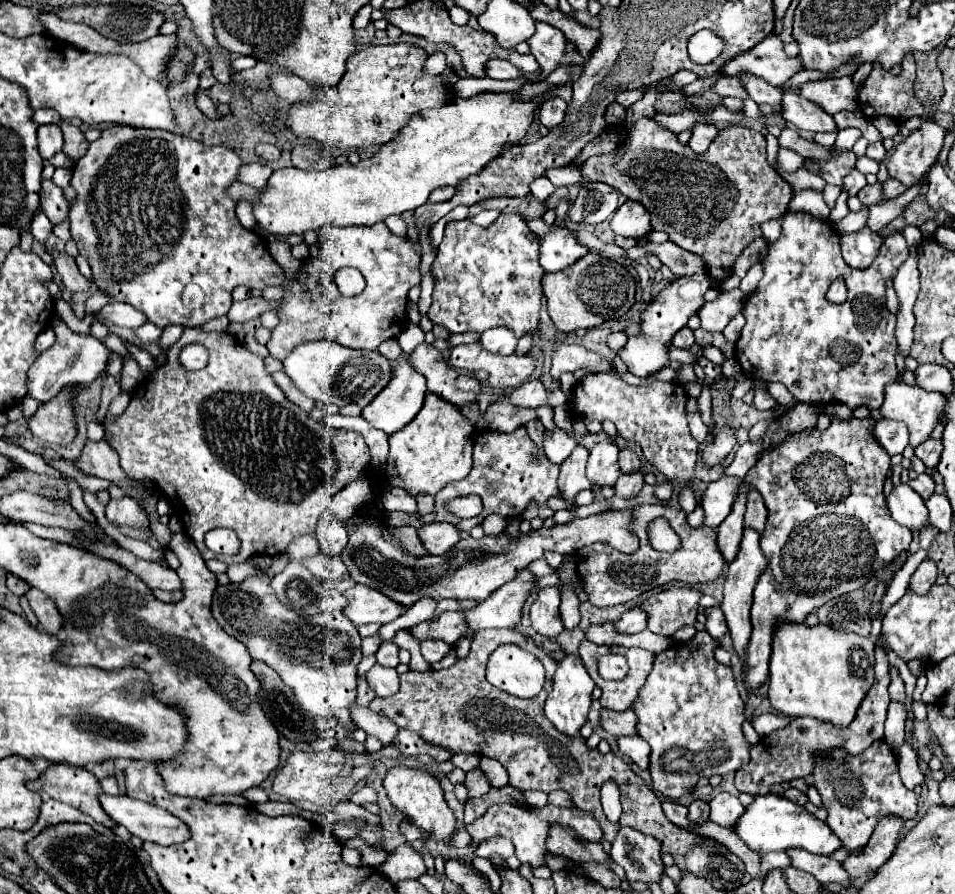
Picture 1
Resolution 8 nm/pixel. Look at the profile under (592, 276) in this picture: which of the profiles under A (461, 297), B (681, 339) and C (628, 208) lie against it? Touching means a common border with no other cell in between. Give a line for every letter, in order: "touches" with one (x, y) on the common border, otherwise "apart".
A: touches (541, 284)
B: apart
C: apart

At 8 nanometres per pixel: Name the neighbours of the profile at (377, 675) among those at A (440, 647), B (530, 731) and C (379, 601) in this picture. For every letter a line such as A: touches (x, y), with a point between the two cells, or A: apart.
A: apart
B: touches (395, 693)
C: apart

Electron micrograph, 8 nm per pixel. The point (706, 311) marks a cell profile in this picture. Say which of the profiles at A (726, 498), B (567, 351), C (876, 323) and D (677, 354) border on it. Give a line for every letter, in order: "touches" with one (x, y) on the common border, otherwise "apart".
A: apart
B: apart
C: touches (743, 303)
D: apart

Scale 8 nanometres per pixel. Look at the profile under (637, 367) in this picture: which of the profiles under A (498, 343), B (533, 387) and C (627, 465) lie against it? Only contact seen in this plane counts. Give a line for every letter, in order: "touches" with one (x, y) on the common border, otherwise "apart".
A: apart
B: apart
C: apart

